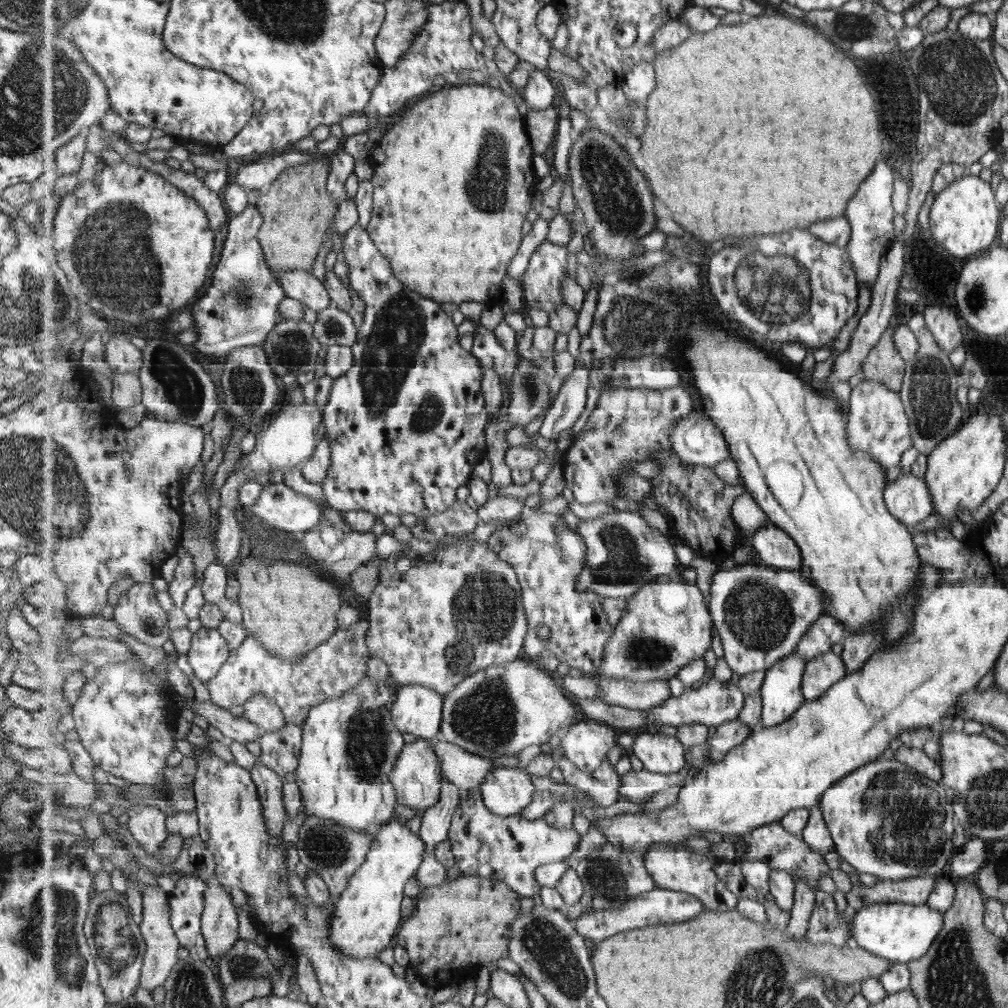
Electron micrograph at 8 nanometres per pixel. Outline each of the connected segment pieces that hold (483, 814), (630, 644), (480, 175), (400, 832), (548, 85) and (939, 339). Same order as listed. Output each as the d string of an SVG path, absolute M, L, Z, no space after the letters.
M471 791L462 795L459 808L455 812L453 824L451 824L448 840L453 846L453 854L456 864L463 875L477 875L491 880L505 882L510 888L523 897L540 895L542 887L537 883L535 871L538 866L565 861L578 850L584 831L573 826L569 829L557 829L545 821L545 818L538 820L527 820L523 816L501 817L491 813L483 800L482 792Z
M677 575L658 576L653 582L643 586L637 594L631 595L626 613L619 624L615 625L614 636L606 646L606 656L599 678L649 682L675 677L690 662L705 658L707 650L713 644L713 625L710 609L705 606L705 596L696 583L688 584Z
M458 83L434 89L421 100L418 100L405 112L398 116L393 126L384 130L383 136L371 156L371 165L374 175L371 178L374 184L374 209L372 220L368 224L368 231L373 242L385 258L393 264L395 277L410 290L433 298L437 303L481 302L487 305L487 300L501 291L501 282L507 276L507 268L511 265L515 255L519 252L524 237L524 222L528 212L533 208L535 201L533 191L537 177L533 171L533 156L536 153L531 144L530 134L526 129L526 121L521 116L521 110L513 102L513 98L501 89L495 89L488 84L467 85Z
M401 818L391 820L389 824L375 832L366 861L350 878L348 888L335 903L330 941L340 953L352 957L375 958L383 948L395 946L395 938L398 936L400 925L403 924L402 903L406 898L405 886L410 878L418 873L426 853L426 842L419 836L414 824L405 824Z
M540 69L535 70L529 84L520 92L527 110L547 110L556 106L558 95L555 78Z
M926 306L920 313L924 317L927 331L941 351L949 353L960 344L962 335L957 324L957 317L949 307Z

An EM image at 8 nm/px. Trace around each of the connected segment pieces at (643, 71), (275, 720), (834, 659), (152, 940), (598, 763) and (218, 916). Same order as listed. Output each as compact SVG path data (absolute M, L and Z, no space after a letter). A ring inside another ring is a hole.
M641 62L630 73L626 74L624 82L621 84L623 92L631 102L645 104L649 94L657 86L656 69L654 64Z
M258 694L244 707L245 716L258 724L264 732L279 732L287 724L282 708L264 694Z
M834 651L827 652L806 664L802 689L807 701L821 698L835 684L848 674L846 662Z
M155 882L151 888L145 890L142 898L142 921L139 924L140 930L144 935L146 951L144 956L144 965L142 966L142 975L140 978L141 988L149 989L151 992L159 986L164 986L170 977L174 966L180 961L179 946L180 940L176 935L175 929L172 927L170 918L169 898L171 893L165 892L163 888L159 888L159 884Z
M579 722L561 734L563 757L583 772L595 773L606 762L613 748L613 730L609 724Z
M211 879L207 884L202 933L209 949L209 959L217 960L239 940L239 916L230 892L217 886L217 879Z

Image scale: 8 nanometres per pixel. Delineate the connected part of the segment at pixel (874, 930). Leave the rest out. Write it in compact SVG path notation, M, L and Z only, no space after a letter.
M873 903L854 910L853 913L854 944L886 958L891 963L905 964L923 957L942 929L942 913L926 904Z

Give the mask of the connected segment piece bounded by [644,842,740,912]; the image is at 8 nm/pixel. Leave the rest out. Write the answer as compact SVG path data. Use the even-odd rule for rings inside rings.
M655 842L646 852L644 861L648 873L655 880L658 888L699 897L707 910L727 912L738 908L740 898L735 893L731 893L731 890L727 889L727 885L719 879L718 874L714 871L713 863L706 855L696 854L679 845Z

